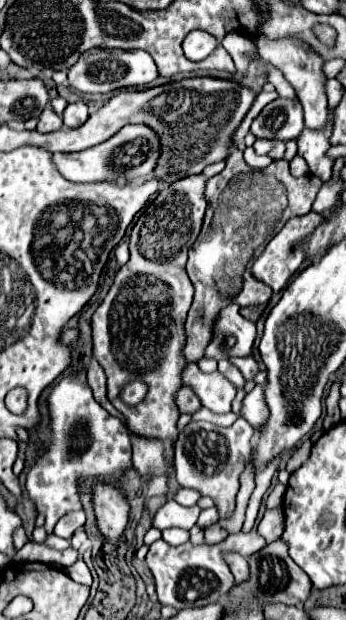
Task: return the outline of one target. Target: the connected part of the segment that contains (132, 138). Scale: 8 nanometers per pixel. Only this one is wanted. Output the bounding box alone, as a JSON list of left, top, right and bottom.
[53,124,161,182]

